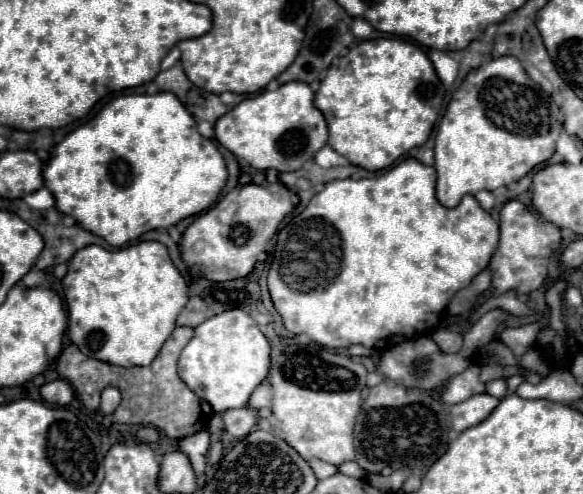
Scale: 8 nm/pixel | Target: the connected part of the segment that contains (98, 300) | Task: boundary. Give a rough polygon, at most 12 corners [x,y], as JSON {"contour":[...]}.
{"contour":[[165,244],[81,248],[69,338],[149,366],[187,304]]}

